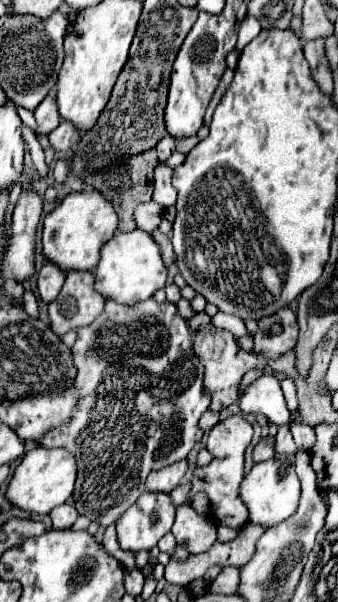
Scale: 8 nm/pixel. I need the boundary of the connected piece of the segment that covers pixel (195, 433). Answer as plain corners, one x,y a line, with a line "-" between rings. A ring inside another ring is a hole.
151,297
131,307
107,301
103,313
91,325
77,331
71,357
77,371
75,393
79,393
79,405
75,405
75,413
71,413
67,423
49,429
37,445
63,447
75,455
75,507
79,515
85,515
101,527
109,527
145,491
145,479
151,471
185,459
195,443
201,441
203,431
199,429
199,419
209,409
211,397
203,389
203,365
193,353
189,325
177,313
177,307
167,301
157,303

